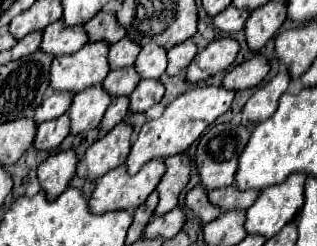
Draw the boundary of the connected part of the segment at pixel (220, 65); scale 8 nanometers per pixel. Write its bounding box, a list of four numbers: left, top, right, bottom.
[187,38,239,82]

